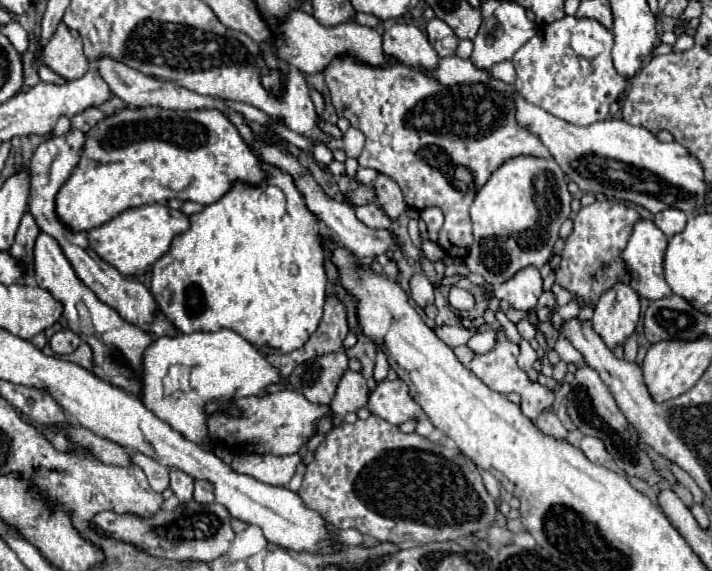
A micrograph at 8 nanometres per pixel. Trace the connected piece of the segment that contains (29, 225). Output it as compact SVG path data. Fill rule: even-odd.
M25 213L21 219L21 225L17 229L17 235L15 235L15 243L9 249L9 253L13 257L21 259L27 265L27 271L31 275L33 275L33 243L35 243L35 237L39 235L39 231L41 229L37 227L31 213Z

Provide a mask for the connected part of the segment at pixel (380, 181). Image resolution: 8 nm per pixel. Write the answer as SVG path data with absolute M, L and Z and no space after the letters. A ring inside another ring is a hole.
M381 173L381 175L375 179L373 187L375 187L375 193L377 193L379 205L383 207L383 211L385 211L391 219L397 219L397 217L407 209L399 185L397 185L389 175Z

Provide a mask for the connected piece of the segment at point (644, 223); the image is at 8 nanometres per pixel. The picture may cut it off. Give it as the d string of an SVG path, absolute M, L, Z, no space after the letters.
M641 219L633 225L633 231L631 231L631 237L629 237L629 243L623 251L623 261L625 261L625 269L631 277L631 287L645 299L661 299L661 297L669 297L673 291L671 287L667 285L665 277L663 277L663 255L665 255L665 249L667 249L667 237L655 227L653 221L647 221L647 219Z

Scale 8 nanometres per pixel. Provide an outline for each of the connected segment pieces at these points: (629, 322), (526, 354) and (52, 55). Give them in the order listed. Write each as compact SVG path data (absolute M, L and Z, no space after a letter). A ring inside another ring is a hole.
M615 283L595 305L593 329L609 349L623 345L639 321L639 295L625 283Z
M521 341L519 347L521 347L521 353L519 353L517 365L521 365L521 369L529 375L529 379L535 381L535 379L537 379L537 371L533 369L533 363L535 363L535 359L537 359L535 349L529 345L529 341Z
M63 21L55 29L49 43L43 47L43 63L67 81L83 77L91 67L83 55L81 35L69 29Z

